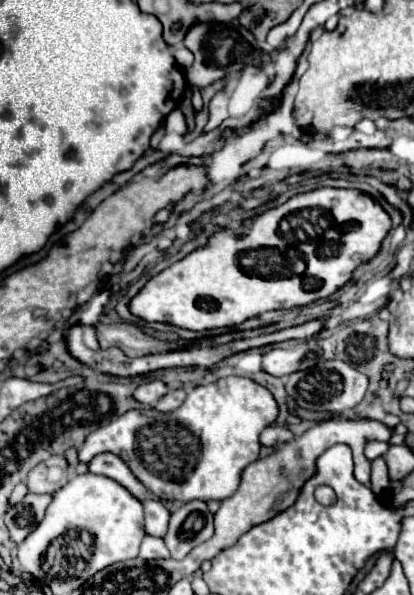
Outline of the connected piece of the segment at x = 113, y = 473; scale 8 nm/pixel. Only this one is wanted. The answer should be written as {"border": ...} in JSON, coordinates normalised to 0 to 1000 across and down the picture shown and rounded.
{"border":[[[239,763],[239,766],[229,766],[215,776],[215,793],[263,800],[263,803],[283,807],[292,817],[302,817],[336,840],[345,840],[345,834],[350,834],[345,813],[336,813],[336,807],[326,807],[326,800],[307,787],[307,780],[297,780],[297,773],[287,773],[287,766],[278,766],[278,763]]]}

